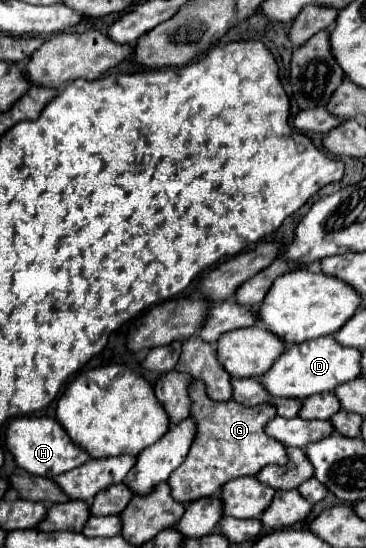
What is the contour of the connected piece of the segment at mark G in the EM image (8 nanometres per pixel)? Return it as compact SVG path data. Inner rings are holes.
M192 381L192 417L198 423L196 439L186 455L184 463L170 475L168 483L172 487L172 497L180 503L192 503L200 497L210 497L236 477L256 475L262 467L276 463L286 465L286 447L268 437L264 427L276 417L276 407L270 403L260 403L254 407L244 407L236 401L218 403L206 395L206 385L202 381Z

